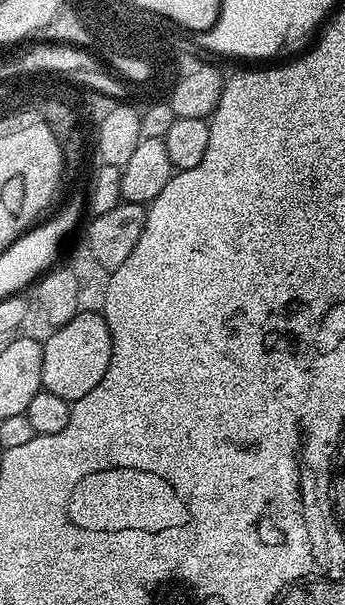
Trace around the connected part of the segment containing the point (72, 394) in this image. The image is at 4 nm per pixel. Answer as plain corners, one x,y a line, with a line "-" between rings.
101,312
77,313
67,326
52,329
43,340
42,389
70,402
83,398
90,390
95,390
107,374
107,362
111,362
111,334

